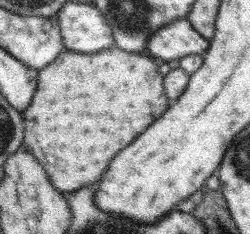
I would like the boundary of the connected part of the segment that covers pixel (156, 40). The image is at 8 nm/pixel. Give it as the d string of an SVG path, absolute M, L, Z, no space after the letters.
M187 18L176 19L148 37L146 49L168 63L186 55L206 53L209 41L196 31Z

